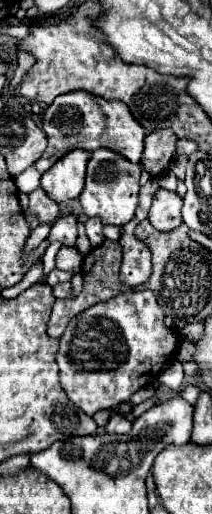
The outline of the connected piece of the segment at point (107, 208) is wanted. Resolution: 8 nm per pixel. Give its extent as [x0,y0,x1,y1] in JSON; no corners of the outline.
[79,148,141,226]

